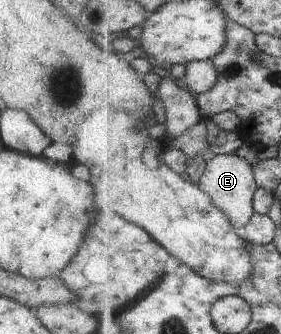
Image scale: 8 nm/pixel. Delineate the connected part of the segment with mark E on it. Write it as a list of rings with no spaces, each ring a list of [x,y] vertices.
[[[235,153],[217,154],[207,161],[204,174],[199,183],[200,188],[209,194],[215,205],[228,215],[235,229],[239,231],[256,215],[254,195],[258,187],[250,163],[250,161]]]

